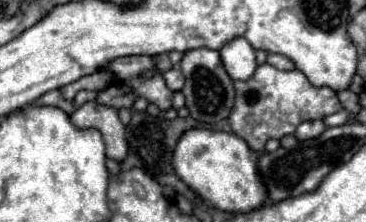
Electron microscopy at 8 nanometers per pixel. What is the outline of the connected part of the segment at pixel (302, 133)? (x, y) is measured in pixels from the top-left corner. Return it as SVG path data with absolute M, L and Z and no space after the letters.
M306 121L306 123L302 123L302 125L296 129L294 135L296 135L300 141L304 141L304 139L314 139L314 137L318 137L320 133L324 133L324 129L326 129L324 121Z

